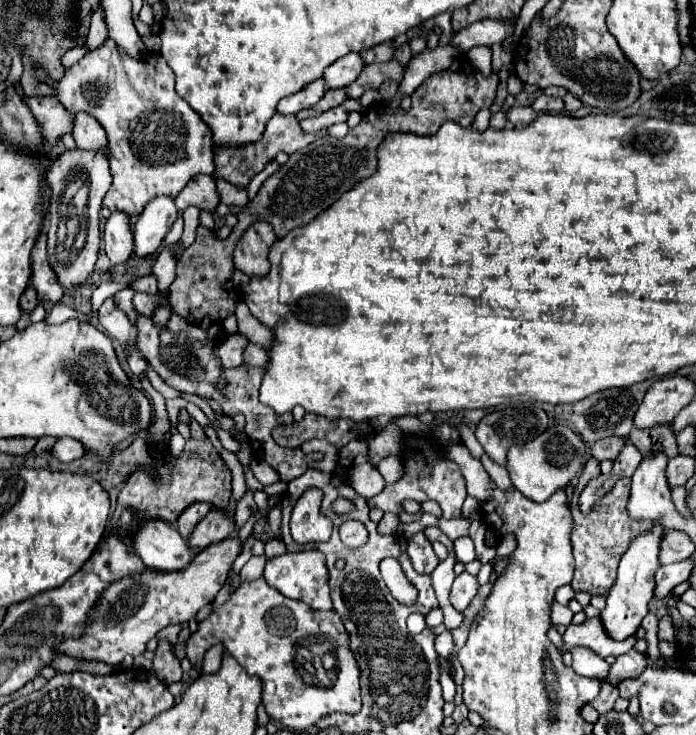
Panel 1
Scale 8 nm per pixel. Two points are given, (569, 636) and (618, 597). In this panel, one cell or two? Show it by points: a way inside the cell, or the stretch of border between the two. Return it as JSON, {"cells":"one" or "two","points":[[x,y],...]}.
{"cells":"two","points":[[599,616],[602,618],[603,628],[606,628],[610,637],[613,637],[615,640],[626,640],[628,637],[636,634]]}

